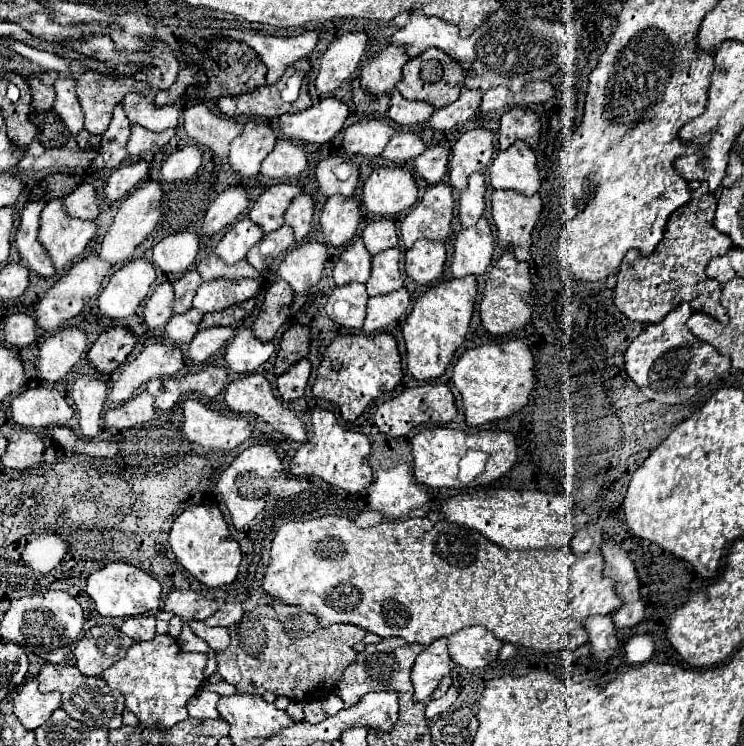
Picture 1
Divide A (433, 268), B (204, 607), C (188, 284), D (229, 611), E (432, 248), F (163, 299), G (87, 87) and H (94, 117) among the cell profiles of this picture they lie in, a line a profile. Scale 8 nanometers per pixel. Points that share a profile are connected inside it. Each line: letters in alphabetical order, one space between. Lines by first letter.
A E
B
C
D
F
G H

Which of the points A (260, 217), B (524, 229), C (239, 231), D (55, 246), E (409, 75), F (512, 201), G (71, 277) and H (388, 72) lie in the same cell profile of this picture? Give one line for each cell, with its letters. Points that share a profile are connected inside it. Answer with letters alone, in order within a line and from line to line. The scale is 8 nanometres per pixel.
A
B F
C
D
E
G
H

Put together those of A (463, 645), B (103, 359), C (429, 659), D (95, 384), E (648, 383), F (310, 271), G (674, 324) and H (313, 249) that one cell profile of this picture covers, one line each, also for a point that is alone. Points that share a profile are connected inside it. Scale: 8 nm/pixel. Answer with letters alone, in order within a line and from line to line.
A
B
C
D
E G
F H

